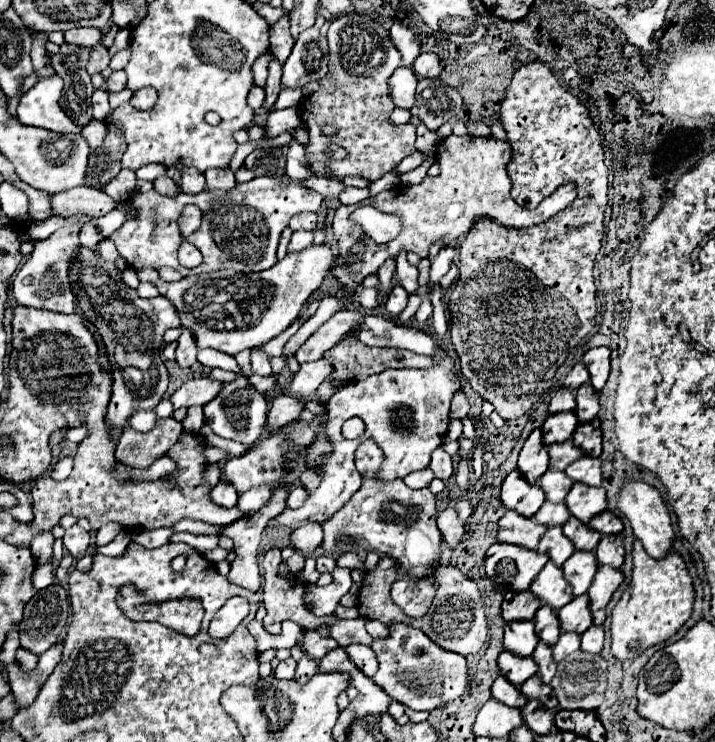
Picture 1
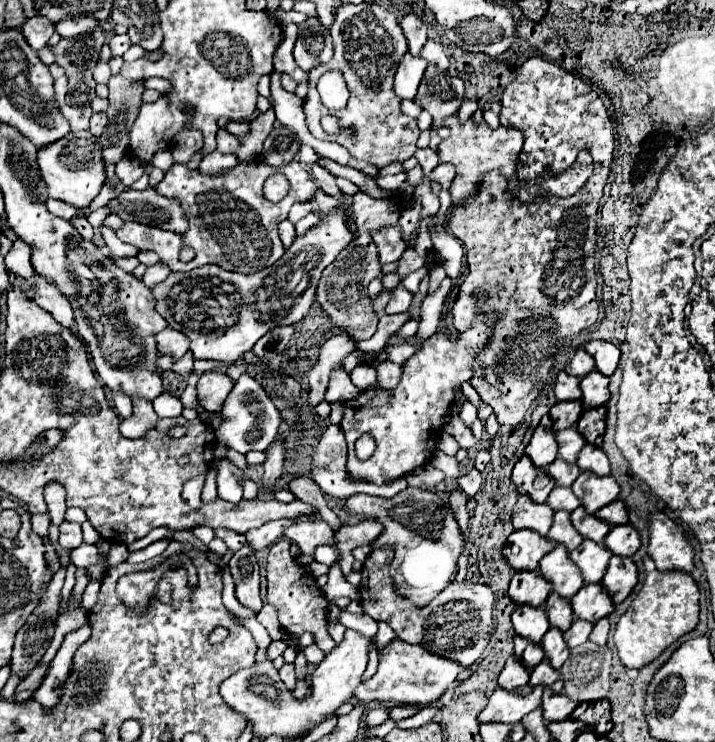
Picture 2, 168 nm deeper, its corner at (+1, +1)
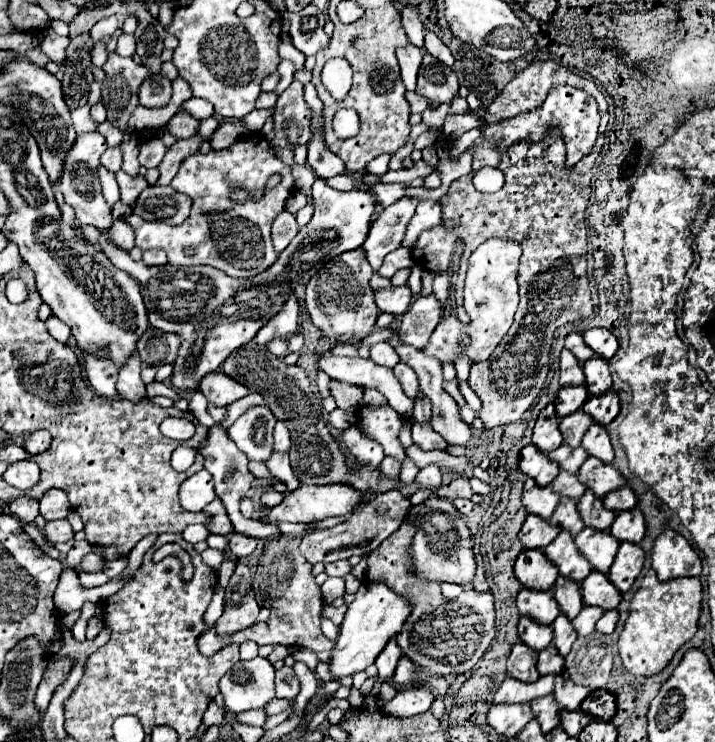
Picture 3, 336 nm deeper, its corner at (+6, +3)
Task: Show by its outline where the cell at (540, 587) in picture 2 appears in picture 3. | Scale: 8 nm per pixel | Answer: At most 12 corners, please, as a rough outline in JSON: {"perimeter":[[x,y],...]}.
{"perimeter":[[521,552],[515,576],[523,588],[549,590],[557,568],[543,552]]}

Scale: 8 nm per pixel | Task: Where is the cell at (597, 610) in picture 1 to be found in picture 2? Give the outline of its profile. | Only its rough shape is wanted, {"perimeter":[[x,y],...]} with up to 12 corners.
{"perimeter":[[612,556],[602,578],[614,604],[638,584],[632,558]]}

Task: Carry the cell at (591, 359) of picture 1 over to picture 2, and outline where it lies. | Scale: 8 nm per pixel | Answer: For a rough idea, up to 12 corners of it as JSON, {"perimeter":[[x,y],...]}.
{"perimeter":[[592,340],[584,350],[596,370],[612,376],[620,350],[606,340]]}

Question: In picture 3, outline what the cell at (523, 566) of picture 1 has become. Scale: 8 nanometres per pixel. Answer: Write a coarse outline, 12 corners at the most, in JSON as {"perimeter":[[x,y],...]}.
{"perimeter":[[527,516],[517,536],[525,550],[543,550],[559,528]]}

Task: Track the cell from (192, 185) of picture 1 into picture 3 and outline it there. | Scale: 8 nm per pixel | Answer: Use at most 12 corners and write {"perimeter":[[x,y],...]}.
{"perimeter":[[177,112],[167,122],[167,132],[177,140],[197,136],[199,120]]}

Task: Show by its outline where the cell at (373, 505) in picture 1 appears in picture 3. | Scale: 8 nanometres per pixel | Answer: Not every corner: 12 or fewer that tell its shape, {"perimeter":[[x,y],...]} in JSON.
{"perimeter":[[451,500],[411,506],[419,580],[471,584],[471,532]]}

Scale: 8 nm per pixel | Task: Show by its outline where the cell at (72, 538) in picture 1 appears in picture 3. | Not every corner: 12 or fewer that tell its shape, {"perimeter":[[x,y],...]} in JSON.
{"perimeter":[[67,520],[47,522],[43,528],[51,544],[67,542],[73,530]]}

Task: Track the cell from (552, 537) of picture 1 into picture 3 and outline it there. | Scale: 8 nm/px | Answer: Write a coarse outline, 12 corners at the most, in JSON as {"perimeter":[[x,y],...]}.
{"perimeter":[[561,498],[549,524],[577,536],[585,528],[575,500]]}

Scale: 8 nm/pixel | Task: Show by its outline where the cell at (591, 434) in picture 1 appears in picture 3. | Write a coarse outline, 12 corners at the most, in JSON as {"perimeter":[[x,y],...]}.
{"perimeter":[[609,390],[591,396],[583,410],[607,426],[619,414],[619,398]]}

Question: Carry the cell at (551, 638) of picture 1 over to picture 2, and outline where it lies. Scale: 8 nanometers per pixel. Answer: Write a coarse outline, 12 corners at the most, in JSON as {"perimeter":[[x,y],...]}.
{"perimeter":[[550,594],[546,612],[550,626],[566,632],[574,622],[570,600]]}

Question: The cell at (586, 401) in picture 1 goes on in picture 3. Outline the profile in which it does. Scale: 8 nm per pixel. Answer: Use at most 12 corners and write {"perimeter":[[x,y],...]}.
{"perimeter":[[591,358],[583,364],[589,396],[611,388],[609,362]]}

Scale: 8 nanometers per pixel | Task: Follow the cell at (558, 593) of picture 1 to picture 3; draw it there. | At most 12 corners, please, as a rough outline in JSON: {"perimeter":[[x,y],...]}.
{"perimeter":[[565,530],[543,550],[559,576],[577,584],[591,572]]}

